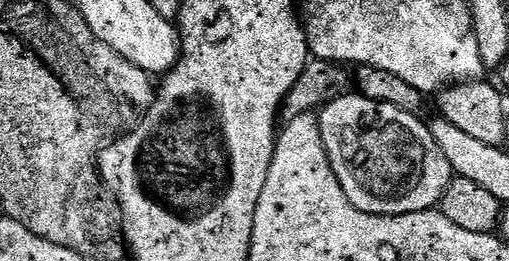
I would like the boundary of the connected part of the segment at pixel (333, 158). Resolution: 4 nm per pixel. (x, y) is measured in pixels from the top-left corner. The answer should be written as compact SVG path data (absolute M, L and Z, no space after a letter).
M361 94L341 96L339 100L334 100L321 109L318 128L322 132L322 141L328 154L328 162L332 166L332 170L336 174L348 202L352 202L352 206L356 210L364 210L368 214L376 214L377 216L399 216L409 212L428 212L437 209L441 205L444 190L449 186L452 179L450 163L448 158L444 158L444 150L440 150L440 146L436 146L436 138L432 138L427 121L417 119L420 118L413 112L406 112L404 109L390 104L382 104L380 101L369 100L368 97Z

